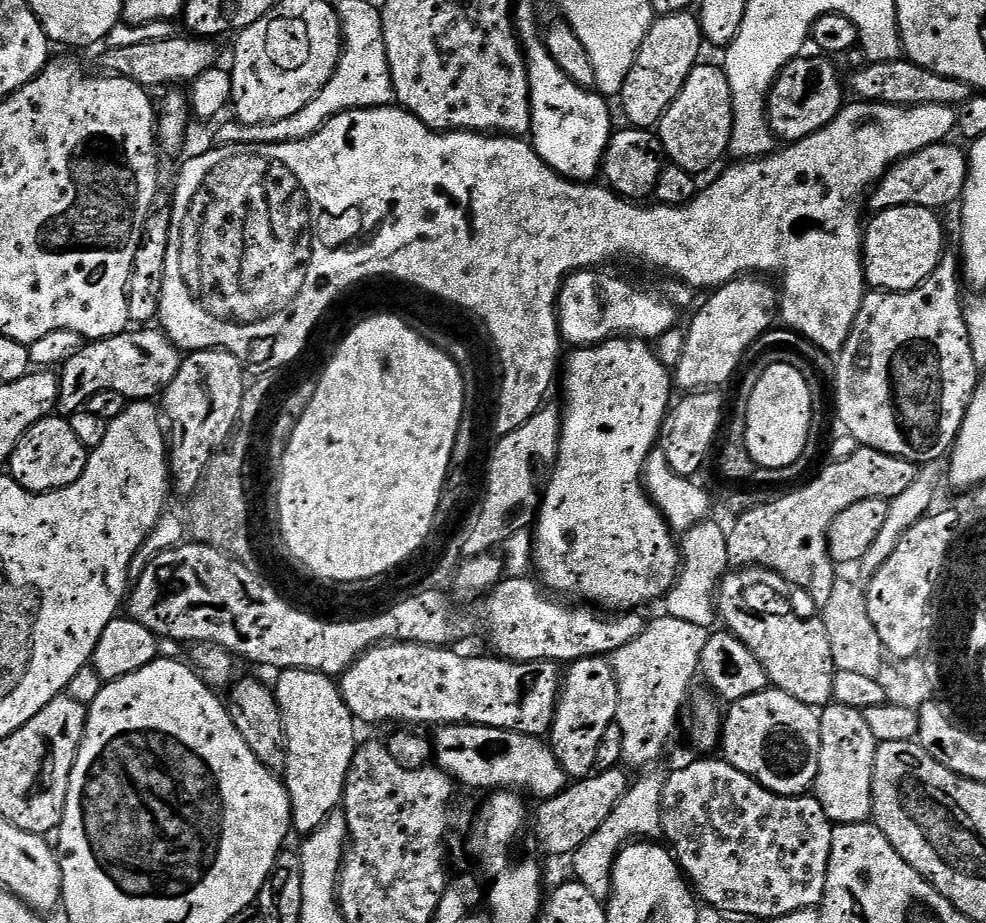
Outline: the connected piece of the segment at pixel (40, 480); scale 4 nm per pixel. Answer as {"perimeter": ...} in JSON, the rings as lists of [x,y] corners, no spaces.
{"perimeter":[[[53,414],[47,420],[33,424],[12,452],[10,475],[28,492],[37,494],[56,492],[59,488],[78,482],[78,478],[82,478],[86,470],[89,449],[84,447],[78,434],[74,434],[71,423],[67,419],[59,420],[59,418],[64,419]]]}

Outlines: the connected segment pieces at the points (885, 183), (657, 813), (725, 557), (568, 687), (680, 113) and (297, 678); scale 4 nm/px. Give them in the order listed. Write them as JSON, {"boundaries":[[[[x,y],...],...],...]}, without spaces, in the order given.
{"boundaries":[[[[952,142],[943,144],[931,144],[929,148],[924,148],[921,152],[915,152],[913,156],[905,156],[899,164],[890,168],[884,179],[875,187],[876,192],[872,204],[876,210],[886,208],[896,208],[900,204],[913,204],[933,210],[941,210],[947,204],[955,205],[963,197],[964,187],[968,185],[968,173],[970,169],[970,160],[960,148],[955,148]]],[[[623,796],[605,824],[571,857],[576,867],[575,879],[585,884],[596,896],[604,898],[612,891],[612,872],[616,858],[625,844],[637,838],[652,838],[662,828],[662,800],[628,800]]],[[[701,521],[683,537],[685,540],[682,540],[682,569],[666,597],[672,602],[672,609],[667,615],[709,629],[714,626],[714,622],[717,623],[716,597],[721,582],[727,575],[725,572],[732,564],[727,531],[712,521]]],[[[598,656],[575,661],[567,669],[564,695],[550,733],[550,743],[569,777],[589,777],[597,771],[596,759],[600,756],[604,735],[614,728],[619,715],[620,684],[611,663]]],[[[700,62],[660,120],[658,135],[667,159],[691,174],[704,172],[729,151],[732,142],[732,91],[723,67]]],[[[286,668],[279,673],[274,683],[276,702],[287,721],[289,742],[289,764],[286,771],[286,783],[292,795],[292,817],[295,831],[311,834],[316,829],[327,824],[332,812],[344,803],[344,794],[350,779],[352,763],[356,757],[358,739],[356,740],[356,727],[358,721],[348,708],[340,685],[333,677],[324,672],[315,672],[309,668]]]]}

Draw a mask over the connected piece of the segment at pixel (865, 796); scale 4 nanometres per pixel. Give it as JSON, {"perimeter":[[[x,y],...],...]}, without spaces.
{"perimeter":[[[835,702],[820,712],[820,766],[814,795],[833,825],[862,824],[873,819],[872,787],[878,741],[859,708]]]}

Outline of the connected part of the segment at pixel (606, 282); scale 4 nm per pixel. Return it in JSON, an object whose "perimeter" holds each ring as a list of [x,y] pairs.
{"perimeter":[[[585,270],[567,277],[562,285],[557,305],[557,325],[561,335],[574,346],[595,347],[610,339],[632,337],[657,340],[677,327],[676,310],[668,302],[648,294],[630,283],[602,274],[600,270]]]}

